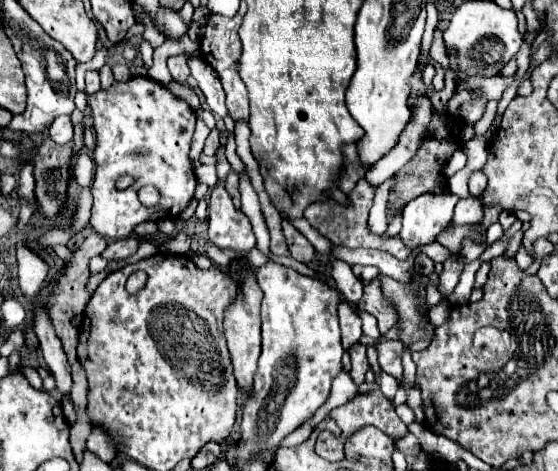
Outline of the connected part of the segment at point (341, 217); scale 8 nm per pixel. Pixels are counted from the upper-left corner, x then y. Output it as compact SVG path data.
M361 180L357 182L355 190L349 194L349 206L341 206L339 202L317 202L317 204L311 204L303 216L309 220L309 224L319 230L319 234L323 234L325 238L329 238L333 244L337 246L347 246L347 248L379 248L379 250L385 250L389 254L393 254L395 258L399 260L407 260L413 250L409 250L403 242L401 242L401 236L377 236L369 230L369 224L367 224L367 216L369 216L369 210L371 210L371 204L373 204L373 196L375 196L375 186L371 186L369 182Z

